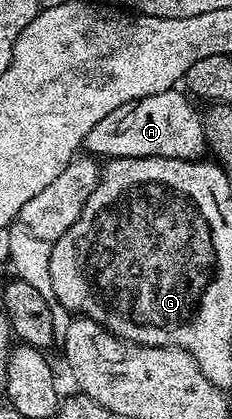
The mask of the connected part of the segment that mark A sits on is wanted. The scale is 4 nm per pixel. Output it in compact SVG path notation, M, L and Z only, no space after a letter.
M179 88L157 92L157 96L145 96L141 100L125 104L109 112L109 116L105 116L105 120L101 120L101 124L97 124L93 132L89 132L85 143L86 153L103 160L149 156L202 159L207 150L207 137L203 131L200 111L198 109L195 111L194 104L196 105Z

